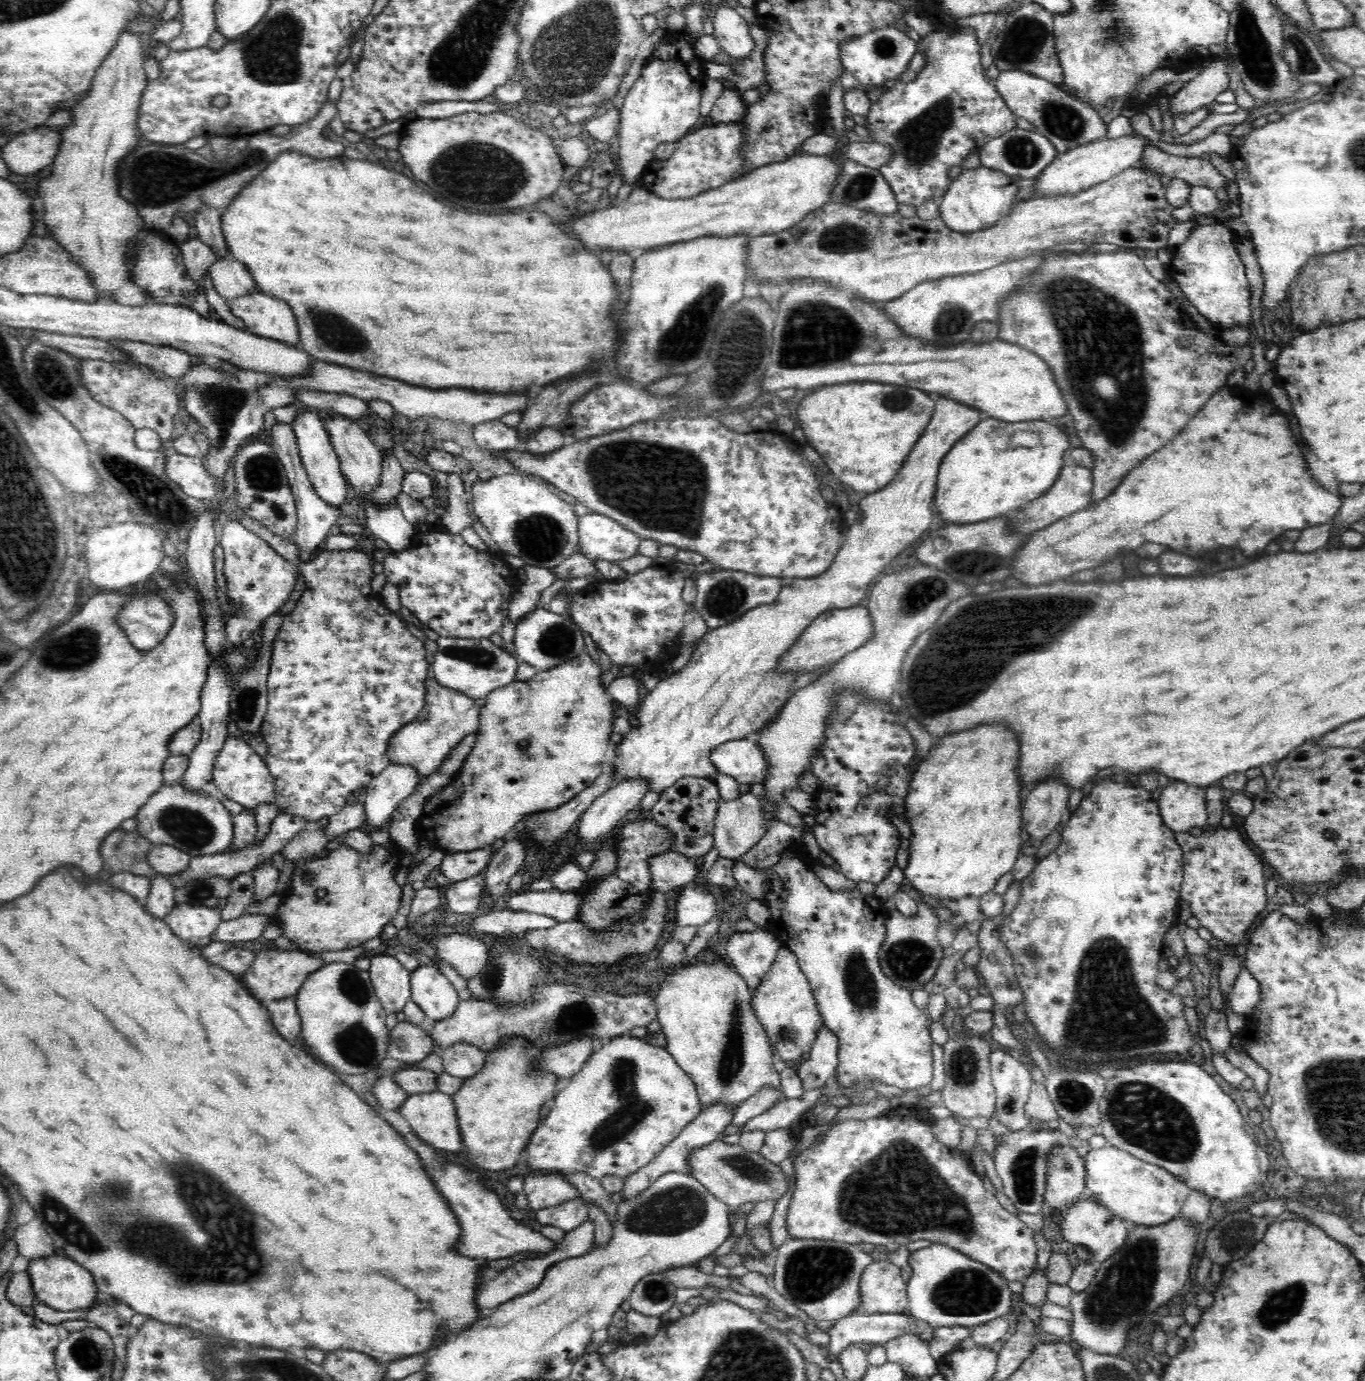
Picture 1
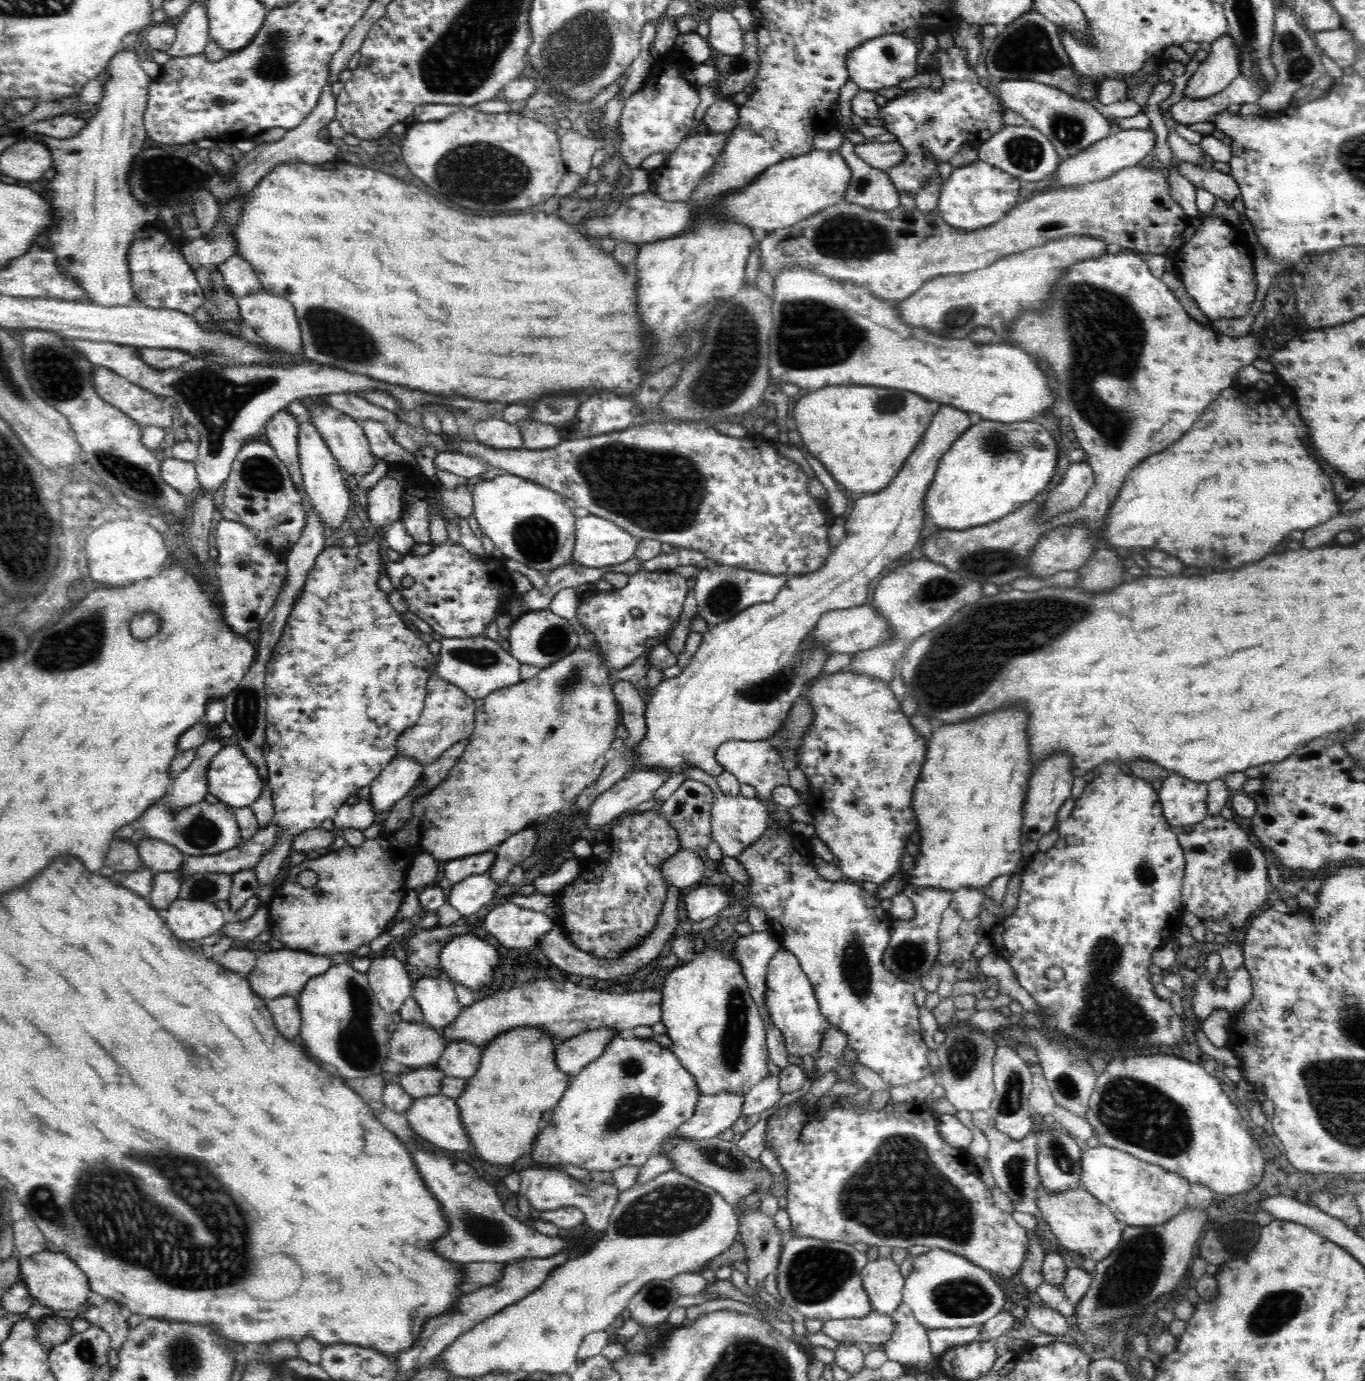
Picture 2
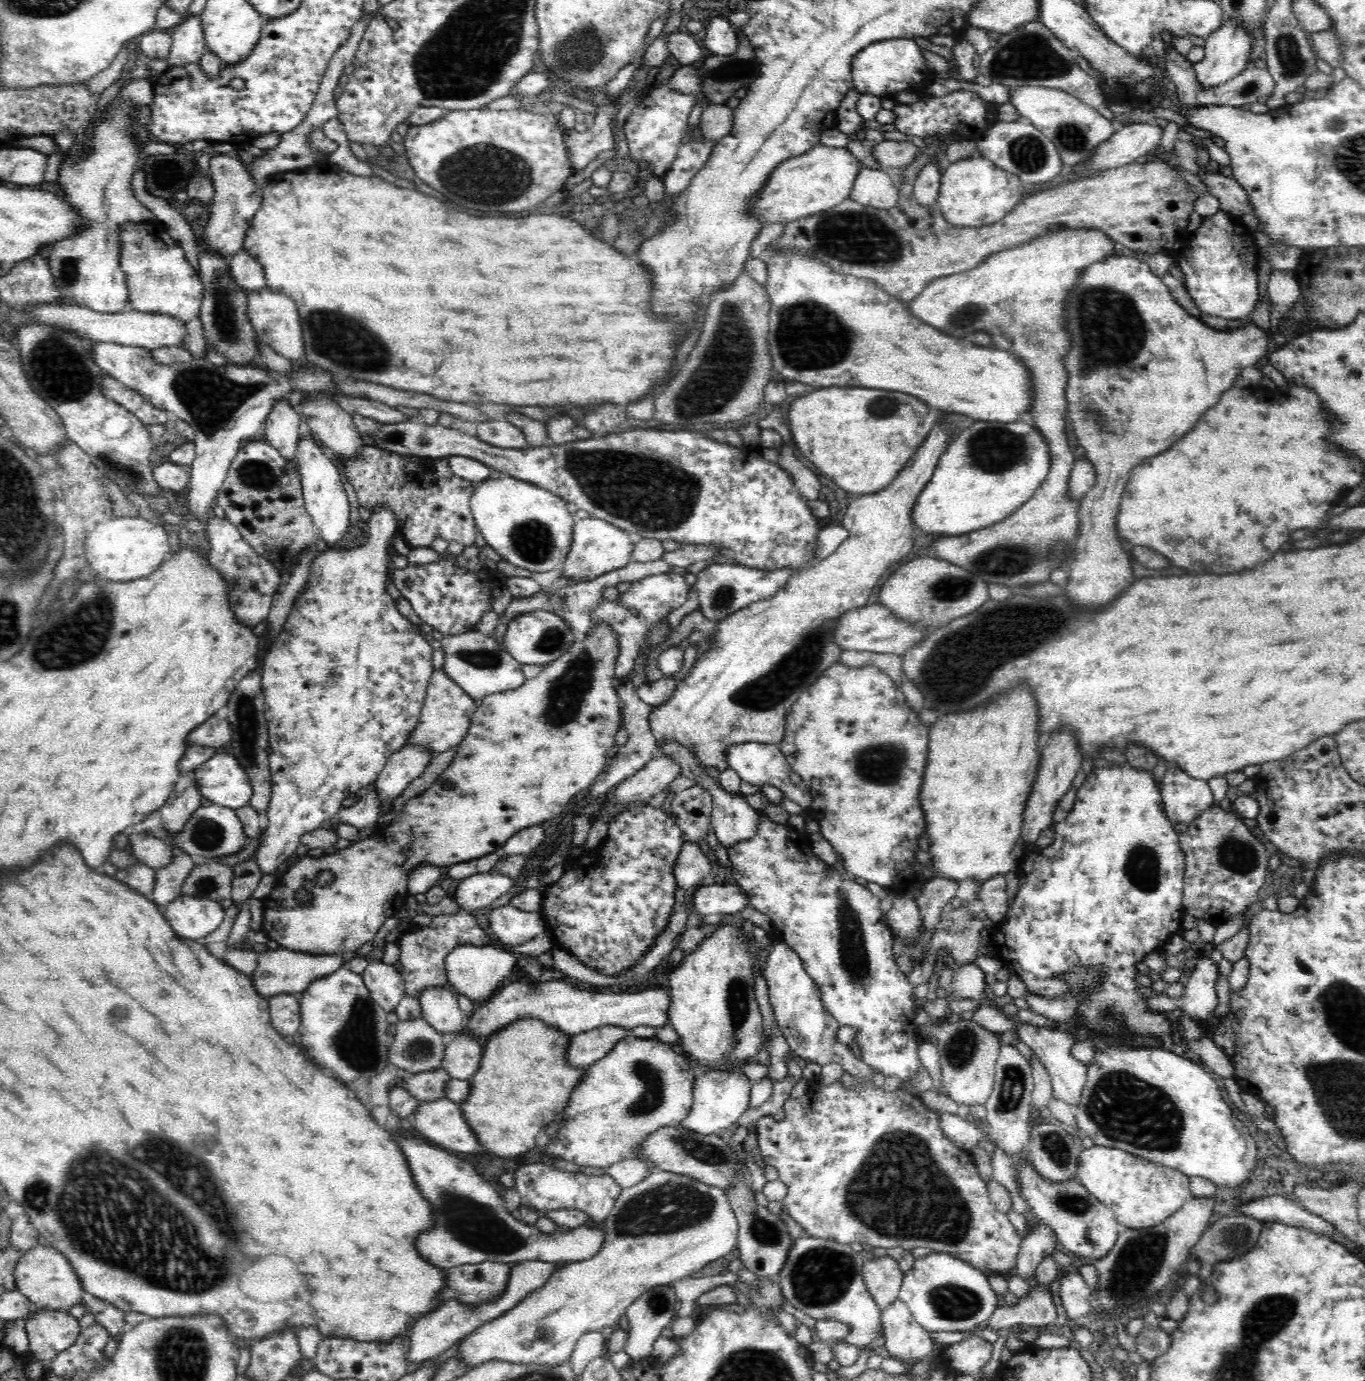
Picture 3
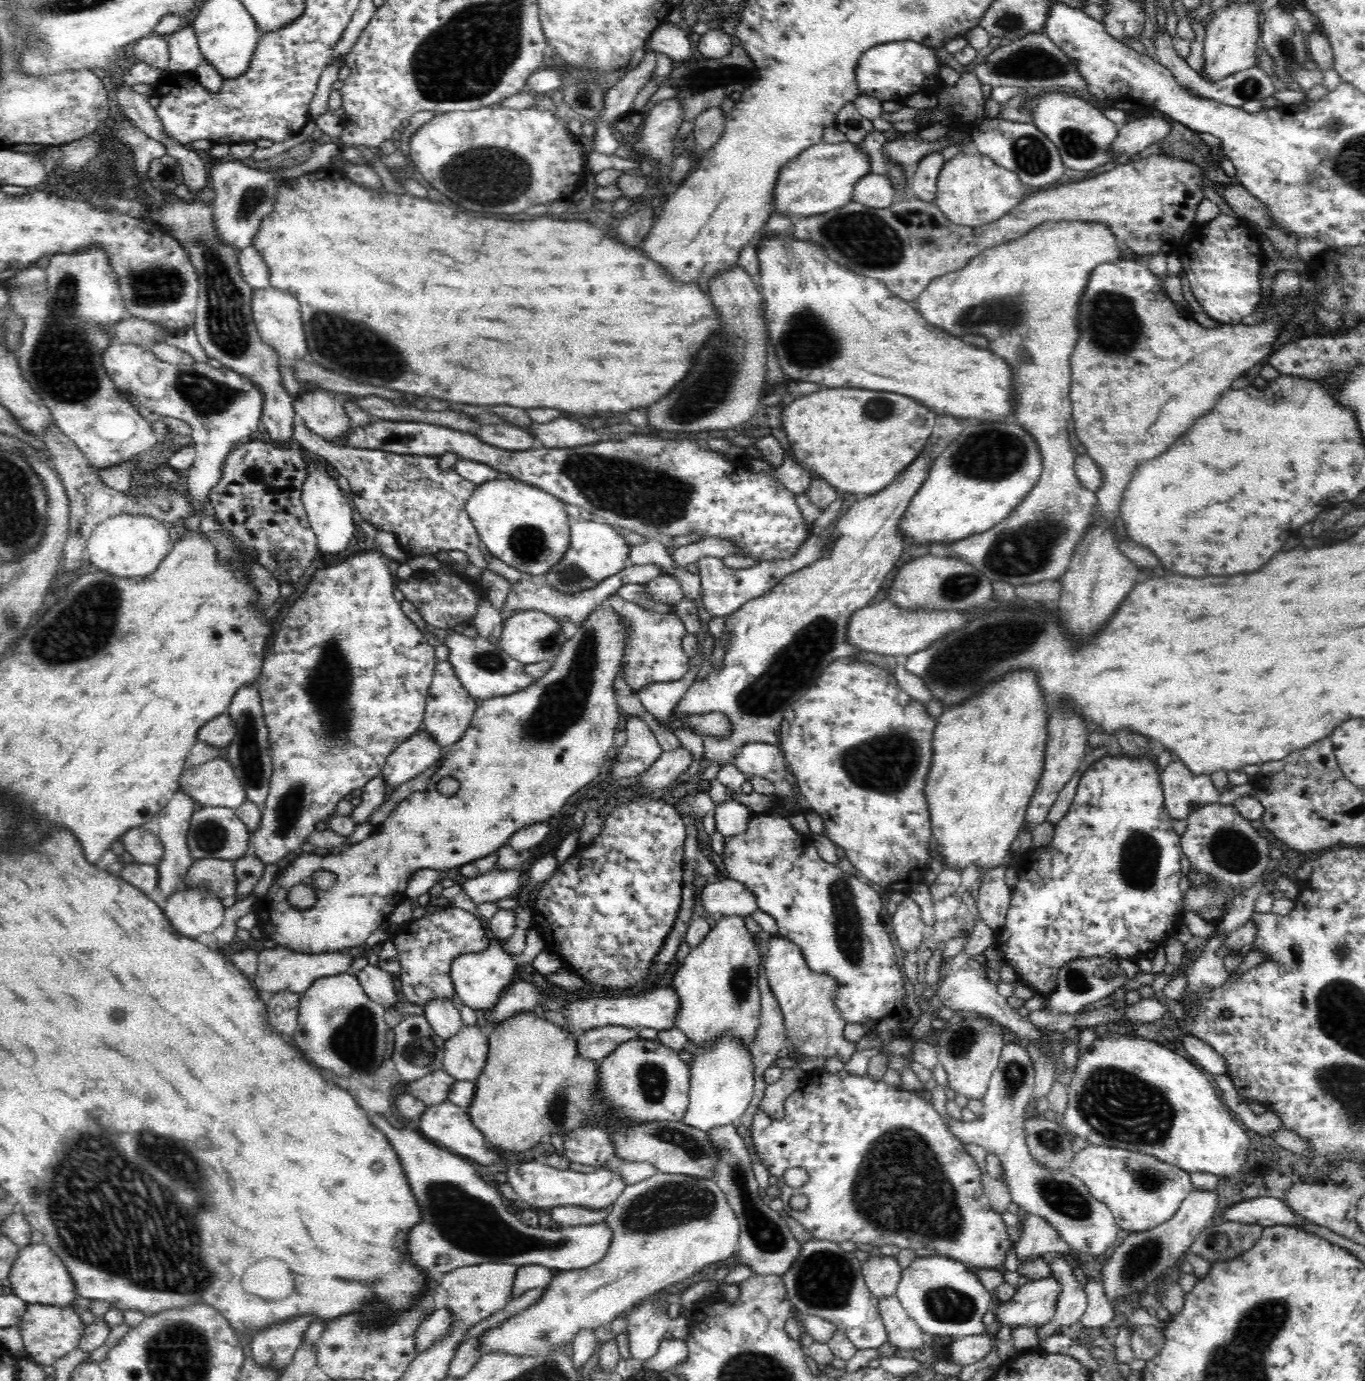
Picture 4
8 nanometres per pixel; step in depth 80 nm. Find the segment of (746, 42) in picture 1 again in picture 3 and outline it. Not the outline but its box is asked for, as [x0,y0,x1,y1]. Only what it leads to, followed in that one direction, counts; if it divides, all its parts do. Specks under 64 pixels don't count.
[703,14,741,55]

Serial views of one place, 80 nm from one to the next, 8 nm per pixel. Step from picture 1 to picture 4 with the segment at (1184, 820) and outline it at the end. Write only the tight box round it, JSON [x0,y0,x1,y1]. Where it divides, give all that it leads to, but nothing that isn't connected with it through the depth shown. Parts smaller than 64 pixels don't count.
[1161,762,1220,820]

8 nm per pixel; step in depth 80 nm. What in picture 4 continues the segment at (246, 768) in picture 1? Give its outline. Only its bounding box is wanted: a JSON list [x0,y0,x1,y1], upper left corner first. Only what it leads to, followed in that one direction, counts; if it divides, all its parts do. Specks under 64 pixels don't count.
[178,757,247,809]

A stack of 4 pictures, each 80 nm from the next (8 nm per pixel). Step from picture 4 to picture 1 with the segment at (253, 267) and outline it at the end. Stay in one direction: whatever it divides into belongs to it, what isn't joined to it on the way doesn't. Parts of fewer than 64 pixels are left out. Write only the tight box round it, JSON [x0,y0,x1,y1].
[208,254,258,301]

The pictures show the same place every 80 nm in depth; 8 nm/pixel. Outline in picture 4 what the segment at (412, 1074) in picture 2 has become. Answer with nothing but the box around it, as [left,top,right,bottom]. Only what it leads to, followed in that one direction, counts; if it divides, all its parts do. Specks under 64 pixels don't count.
[406,1068,456,1105]

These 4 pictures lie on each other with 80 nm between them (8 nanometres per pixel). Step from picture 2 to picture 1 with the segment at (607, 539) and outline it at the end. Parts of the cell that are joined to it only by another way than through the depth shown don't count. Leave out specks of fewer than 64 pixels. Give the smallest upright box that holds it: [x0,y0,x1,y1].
[578,512,641,562]

